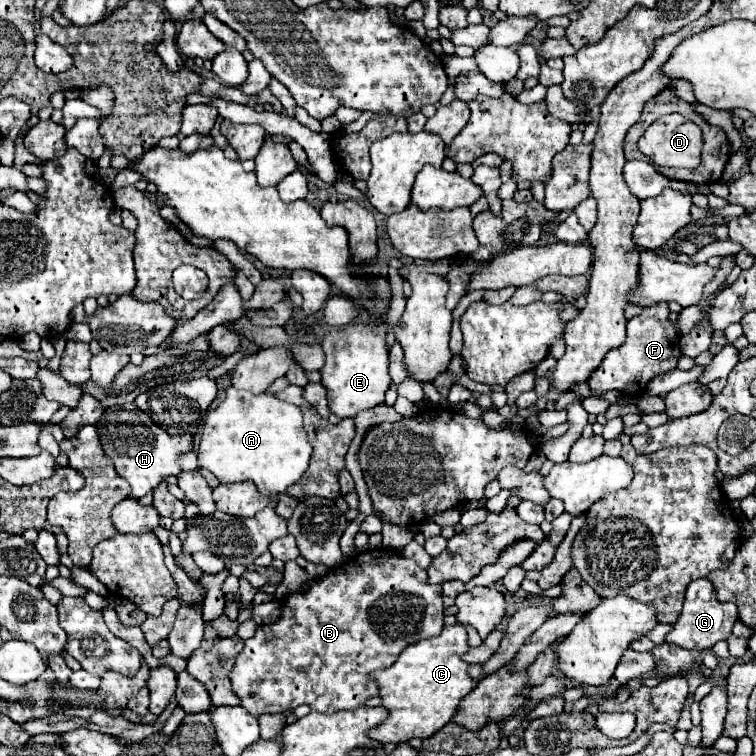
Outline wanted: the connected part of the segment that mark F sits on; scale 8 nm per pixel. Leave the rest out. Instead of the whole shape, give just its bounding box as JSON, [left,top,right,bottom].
[588,303,680,395]

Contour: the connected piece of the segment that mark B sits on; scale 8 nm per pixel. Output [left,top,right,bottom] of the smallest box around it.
[230,549,444,717]

